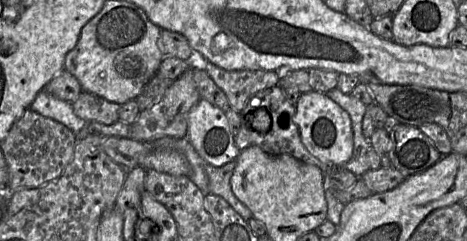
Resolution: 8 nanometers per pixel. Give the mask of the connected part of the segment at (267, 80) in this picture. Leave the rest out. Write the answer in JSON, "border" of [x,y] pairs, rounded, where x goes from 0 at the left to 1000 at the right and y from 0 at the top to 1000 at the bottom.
{"border":[[[418,220],[403,249],[415,286],[437,286],[484,390],[495,452],[512,469],[537,398],[570,365],[593,357],[602,299],[589,290],[482,290]]]}

